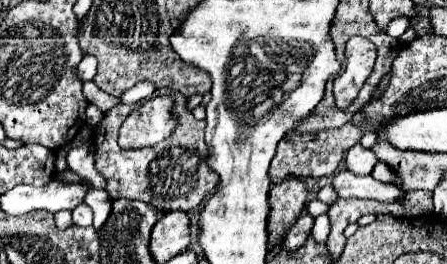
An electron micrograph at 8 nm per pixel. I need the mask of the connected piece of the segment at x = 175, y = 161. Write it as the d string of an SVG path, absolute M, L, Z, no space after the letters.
M157 89L153 96L171 95L177 111L177 129L169 139L135 151L125 151L117 145L117 133L125 117L129 115L129 105L115 105L109 109L101 123L93 127L91 145L95 149L95 167L107 179L107 193L111 199L139 199L155 205L161 211L191 211L203 203L203 199L217 187L219 177L205 163L207 145L203 141L205 121L197 121L191 111L187 111L187 101L181 93L173 89Z

